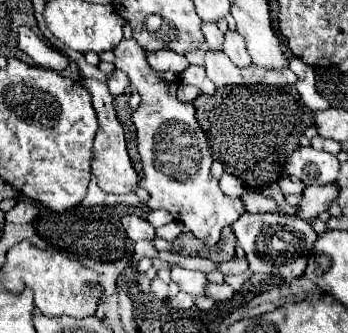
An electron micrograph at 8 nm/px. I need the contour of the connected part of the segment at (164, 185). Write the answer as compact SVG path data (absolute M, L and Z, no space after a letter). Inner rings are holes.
M123 39L115 49L115 67L127 73L131 85L141 95L141 105L133 113L137 127L137 151L143 165L139 185L151 195L149 209L165 209L185 225L205 245L217 245L221 229L233 225L245 211L241 199L231 199L219 189L219 181L211 175L213 157L207 147L207 137L195 119L193 103L177 99L177 77L157 73L145 59L145 49L135 39Z

